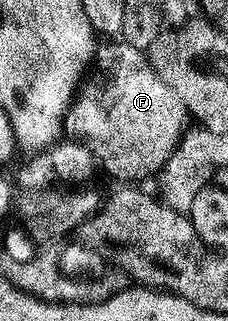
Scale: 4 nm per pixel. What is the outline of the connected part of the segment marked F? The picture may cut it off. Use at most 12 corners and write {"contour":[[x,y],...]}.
{"contour":[[120,39],[98,48],[64,130],[118,182],[168,164],[191,118]]}

